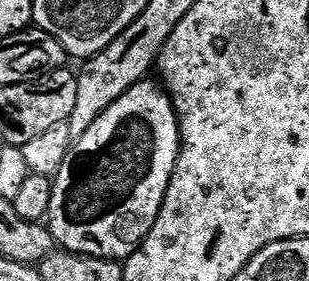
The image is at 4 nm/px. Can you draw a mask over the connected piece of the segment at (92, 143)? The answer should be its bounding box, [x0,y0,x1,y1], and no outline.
[47,81,181,261]

